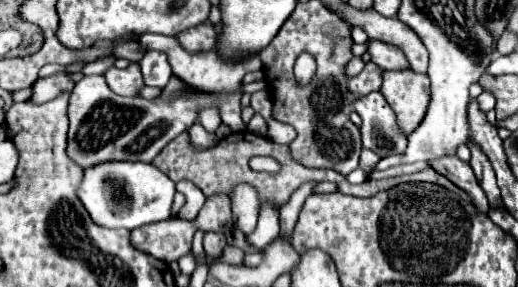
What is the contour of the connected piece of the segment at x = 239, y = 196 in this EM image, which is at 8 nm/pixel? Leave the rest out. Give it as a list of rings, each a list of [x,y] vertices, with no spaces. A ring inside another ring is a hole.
[[[236,187],[232,195],[232,215],[234,215],[234,225],[242,233],[252,233],[258,221],[258,197],[252,187]]]

